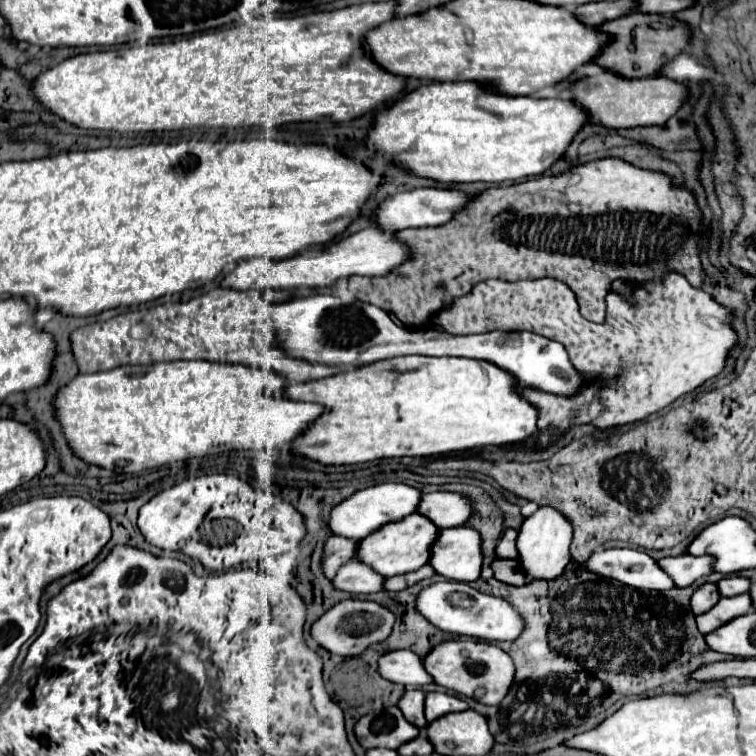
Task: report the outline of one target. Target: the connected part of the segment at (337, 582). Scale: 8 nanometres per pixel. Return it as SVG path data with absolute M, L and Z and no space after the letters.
M350 560L344 564L338 574L334 576L334 586L344 592L352 594L372 594L372 592L382 592L386 584L386 576L380 572L374 572L368 564L362 564L360 560Z

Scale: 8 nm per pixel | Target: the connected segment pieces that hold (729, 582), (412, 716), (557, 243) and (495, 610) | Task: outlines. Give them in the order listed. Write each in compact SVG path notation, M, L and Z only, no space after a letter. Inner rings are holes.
M730 576L718 582L718 590L722 596L738 596L750 590L750 580L742 576Z
M408 690L400 698L398 708L406 716L406 720L410 720L410 724L418 726L420 730L424 730L428 726L428 720L424 718L424 692L420 692L420 690Z
M602 158L570 168L558 176L542 176L514 186L490 188L478 194L474 202L442 226L406 228L398 232L398 238L412 246L412 260L382 278L350 276L348 288L358 300L392 312L406 326L420 328L434 312L452 306L456 296L468 294L476 282L488 278L516 282L552 276L574 290L580 314L586 320L604 322L604 298L610 292L610 282L616 278L628 282L652 282L676 272L692 282L694 288L702 288L704 268L700 262L700 246L696 242L700 230L702 212L692 190L674 184L674 178L666 172L636 168L622 158Z
M436 582L428 588L424 588L416 600L416 606L418 606L420 614L426 620L430 620L436 628L450 632L450 634L470 636L470 638L478 638L478 640L486 640L486 642L514 642L520 636L522 628L526 628L526 620L522 620L522 616L518 616L518 610L508 600L502 600L502 598L496 598L490 594L482 594L462 582ZM454 592L472 596L474 604L470 608L454 606L450 600L450 596Z

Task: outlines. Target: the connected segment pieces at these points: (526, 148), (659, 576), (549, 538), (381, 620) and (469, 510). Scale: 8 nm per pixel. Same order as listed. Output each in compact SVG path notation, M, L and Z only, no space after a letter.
M434 82L402 96L386 112L378 114L368 138L382 156L392 156L416 176L438 182L494 182L520 180L552 168L568 150L576 134L588 124L590 114L574 100L508 96L480 82Z
M612 548L600 550L590 556L586 568L598 576L618 580L622 584L644 590L670 590L676 588L674 580L658 568L658 562L642 550Z
M542 506L532 516L528 516L518 532L518 552L522 570L530 576L530 580L552 580L558 578L566 564L570 562L570 544L572 544L572 522L566 514L558 512L558 508Z
M348 598L348 600L334 604L318 622L312 624L312 638L320 646L330 650L332 654L352 658L352 656L360 656L372 644L384 642L392 632L394 620L396 620L396 616L386 606L382 606L378 602Z
M434 492L422 496L418 512L428 516L438 528L454 528L470 522L470 516L474 516L474 504L456 492Z

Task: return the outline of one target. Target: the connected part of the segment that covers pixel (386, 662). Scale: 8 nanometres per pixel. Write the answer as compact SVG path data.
M410 650L388 652L380 658L380 674L402 686L428 686L434 684L434 678L424 670L422 658Z

